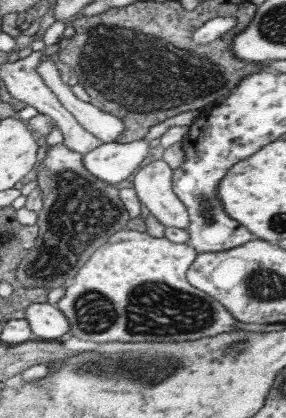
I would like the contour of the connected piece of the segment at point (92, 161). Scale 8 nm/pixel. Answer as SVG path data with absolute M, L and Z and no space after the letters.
M144 139L129 143L102 143L81 155L81 163L93 177L115 185L127 179L139 167L148 149L148 143Z

